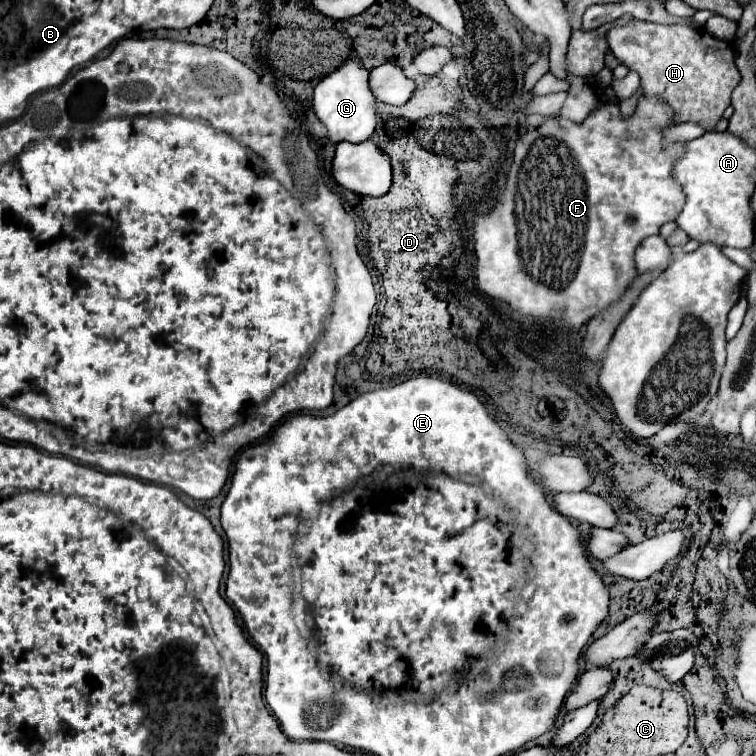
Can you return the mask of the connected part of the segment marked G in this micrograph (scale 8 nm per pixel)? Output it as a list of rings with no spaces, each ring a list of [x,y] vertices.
[[[346,62],[342,68],[328,74],[314,88],[312,108],[318,120],[326,126],[326,138],[332,144],[338,144],[344,140],[348,142],[368,140],[376,128],[374,94],[368,88],[368,70],[364,70],[358,62]]]

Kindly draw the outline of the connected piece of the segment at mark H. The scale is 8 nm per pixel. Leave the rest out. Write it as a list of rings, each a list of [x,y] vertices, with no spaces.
[[[630,20],[626,24],[614,24],[606,34],[606,42],[622,64],[640,74],[644,94],[658,94],[674,108],[676,122],[698,122],[706,130],[712,130],[722,118],[722,112],[730,106],[730,94],[740,82],[740,72],[734,64],[734,46],[730,42],[710,36],[704,30],[696,30],[684,24],[668,26],[644,20]]]

